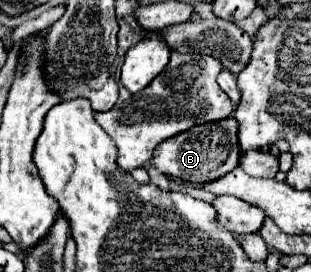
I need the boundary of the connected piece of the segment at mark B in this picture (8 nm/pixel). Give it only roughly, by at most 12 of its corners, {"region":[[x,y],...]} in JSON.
{"region":[[235,118],[193,126],[153,150],[153,166],[187,184],[231,172]]}

